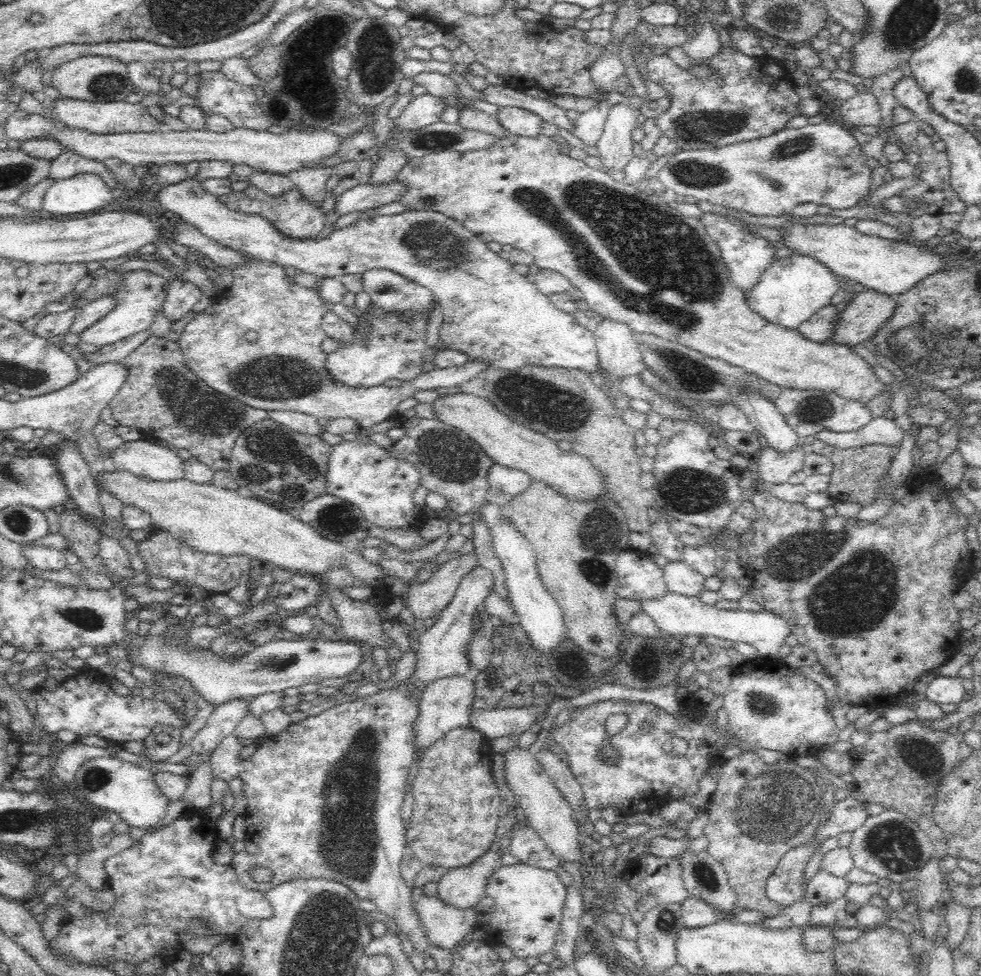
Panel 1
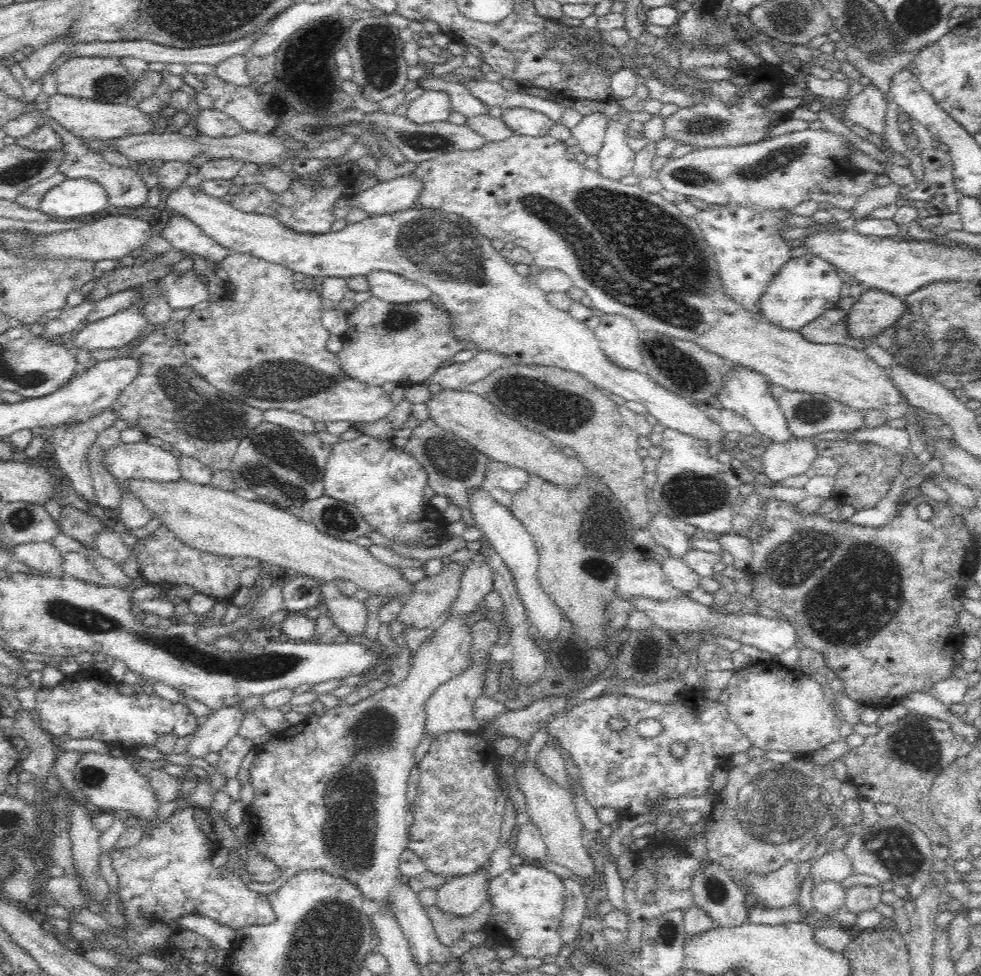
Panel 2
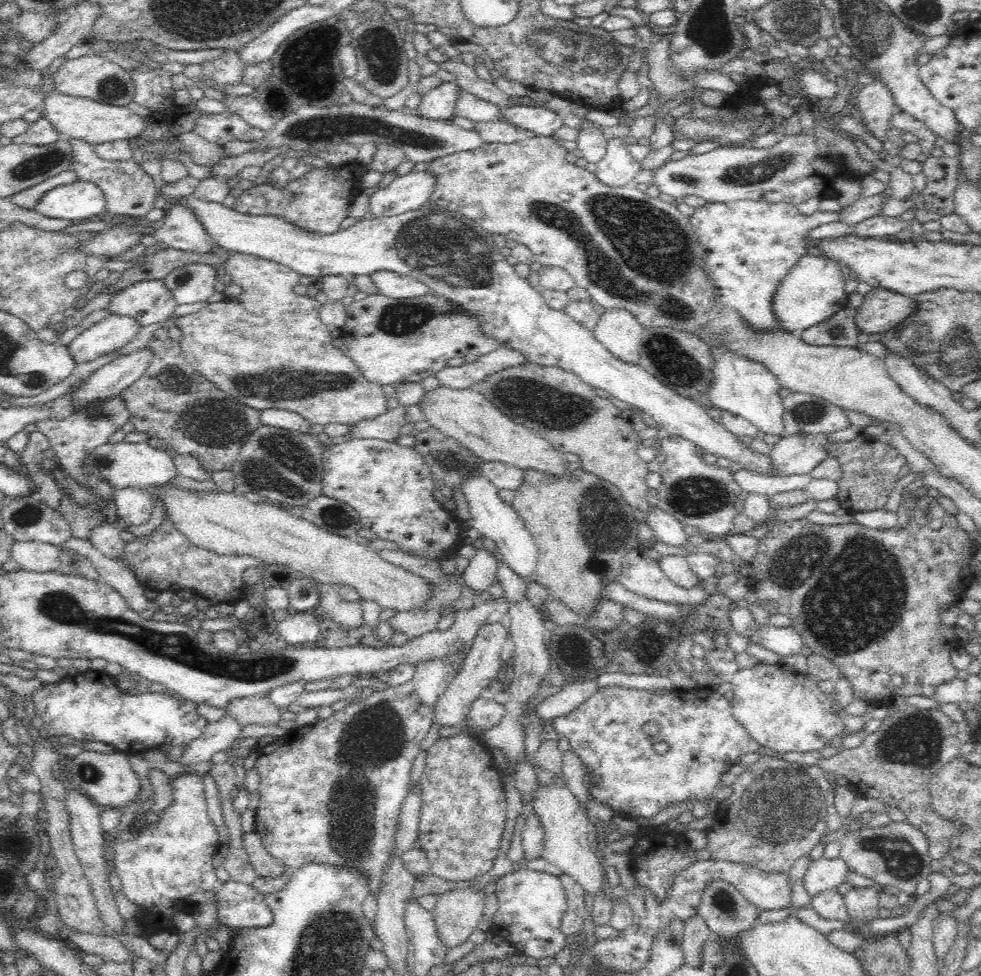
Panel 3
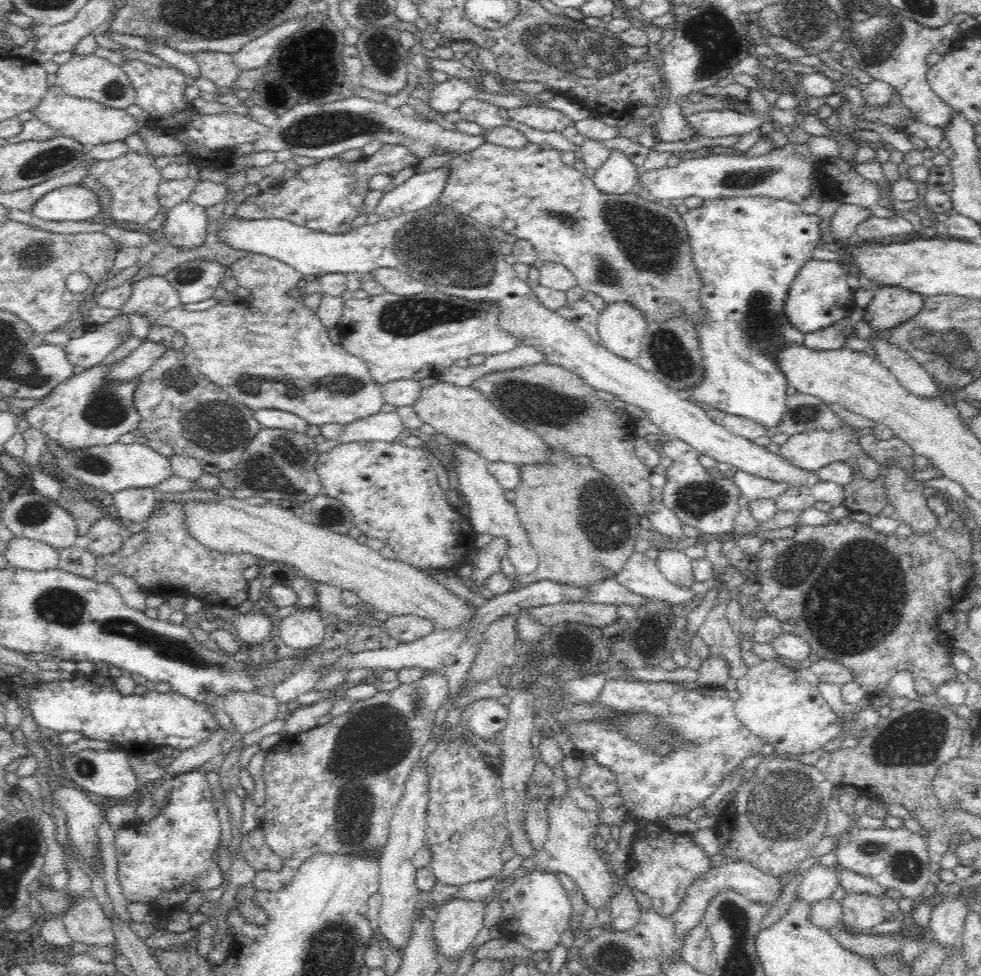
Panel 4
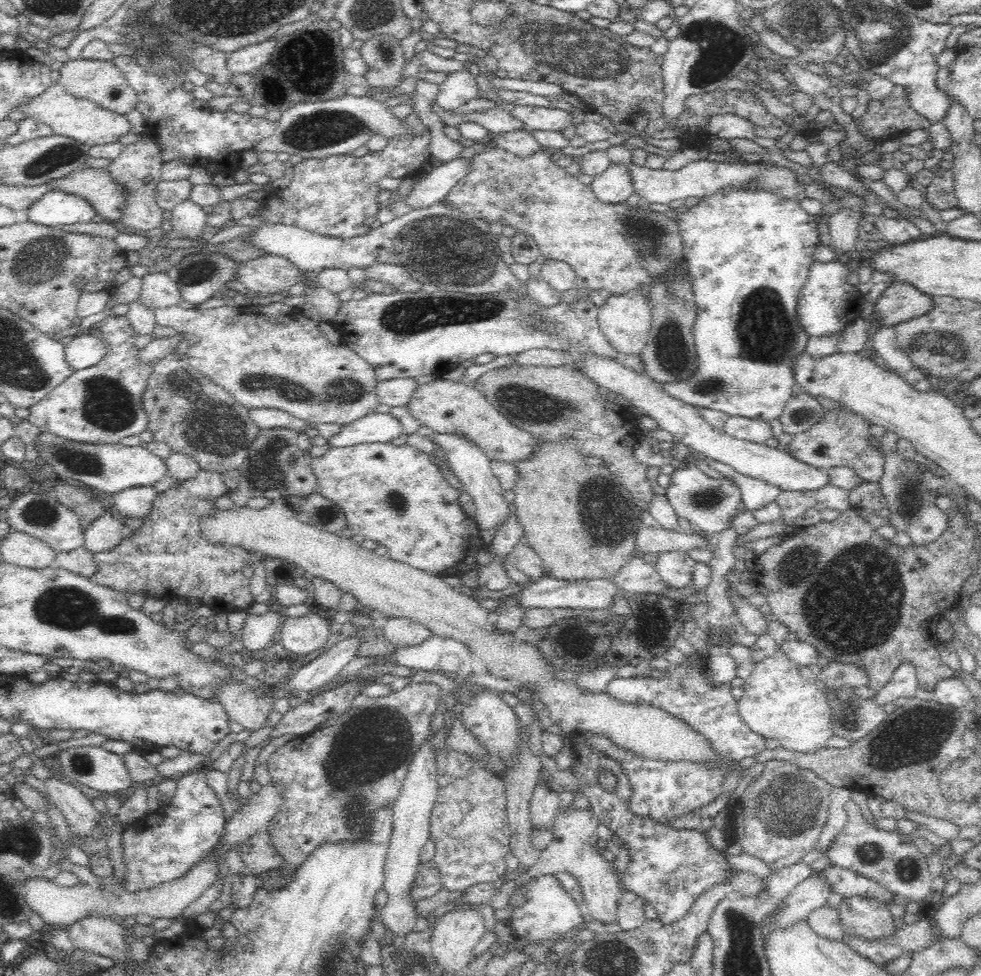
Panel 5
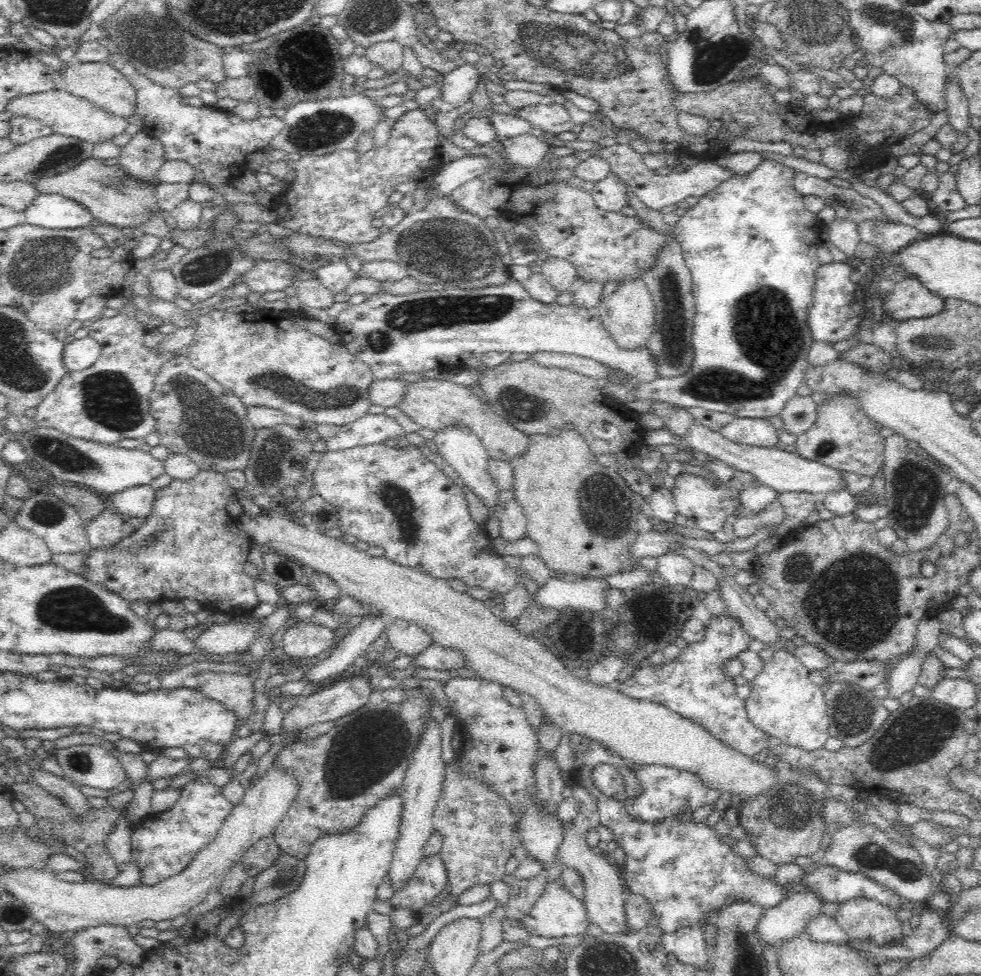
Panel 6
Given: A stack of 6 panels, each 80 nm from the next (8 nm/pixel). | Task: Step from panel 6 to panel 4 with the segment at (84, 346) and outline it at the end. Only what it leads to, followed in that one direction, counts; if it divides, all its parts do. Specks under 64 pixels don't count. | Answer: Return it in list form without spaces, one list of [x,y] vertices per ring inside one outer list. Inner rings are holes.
[[[126,315],[116,316],[94,332],[86,332],[64,345],[66,357],[76,370],[90,369],[101,364],[112,353],[123,333],[130,332]]]

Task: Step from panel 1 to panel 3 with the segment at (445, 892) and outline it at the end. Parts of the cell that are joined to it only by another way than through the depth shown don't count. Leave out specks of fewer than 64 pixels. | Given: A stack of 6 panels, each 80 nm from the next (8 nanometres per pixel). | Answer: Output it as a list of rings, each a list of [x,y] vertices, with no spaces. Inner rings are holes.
[[[458,882],[455,890],[438,896],[432,912],[438,937],[447,952],[466,943],[480,928],[486,892],[470,891],[470,883]]]

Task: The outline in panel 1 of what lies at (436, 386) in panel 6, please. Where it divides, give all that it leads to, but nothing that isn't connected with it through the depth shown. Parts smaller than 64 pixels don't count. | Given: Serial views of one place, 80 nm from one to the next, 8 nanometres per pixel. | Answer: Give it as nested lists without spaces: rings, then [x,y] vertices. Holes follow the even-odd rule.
[[[443,391],[432,402],[432,411],[436,421],[448,425],[451,429],[462,431],[477,442],[493,463],[522,470],[534,480],[551,486],[568,498],[590,500],[609,493],[600,473],[586,458],[573,451],[562,452],[555,440],[532,430],[529,426],[514,422],[485,398],[464,392],[450,394]]]

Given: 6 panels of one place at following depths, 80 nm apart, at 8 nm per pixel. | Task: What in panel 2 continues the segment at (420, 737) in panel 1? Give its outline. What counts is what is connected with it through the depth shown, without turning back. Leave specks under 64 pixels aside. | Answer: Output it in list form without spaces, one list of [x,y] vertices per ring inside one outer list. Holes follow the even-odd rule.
[[[478,621],[471,628],[471,635],[472,647],[469,652],[468,666],[458,676],[442,684],[426,702],[427,721],[425,731],[428,734],[435,734],[437,737],[450,731],[466,731],[472,735],[478,735],[484,729],[476,722],[474,715],[472,715],[472,708],[474,701],[483,694],[488,666],[494,661],[490,658],[490,650],[498,645],[496,642],[500,638],[500,631],[492,621]]]

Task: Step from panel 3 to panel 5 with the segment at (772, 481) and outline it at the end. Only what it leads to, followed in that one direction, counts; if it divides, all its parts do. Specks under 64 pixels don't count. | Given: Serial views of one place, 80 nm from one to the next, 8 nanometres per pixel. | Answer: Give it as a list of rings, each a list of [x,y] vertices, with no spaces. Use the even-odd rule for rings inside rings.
[[[736,473],[732,480],[737,484],[742,497],[742,506],[746,511],[758,510],[774,502],[782,490],[760,479],[753,479]]]

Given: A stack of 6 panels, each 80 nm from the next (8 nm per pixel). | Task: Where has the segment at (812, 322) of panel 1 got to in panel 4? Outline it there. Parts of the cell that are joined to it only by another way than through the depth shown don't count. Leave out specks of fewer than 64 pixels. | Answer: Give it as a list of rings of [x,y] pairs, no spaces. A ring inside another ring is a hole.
[[[855,308],[854,312],[848,318],[844,318],[842,322],[830,326],[826,330],[806,334],[805,348],[817,352],[843,349],[845,341],[850,337],[850,334],[853,334],[855,326],[863,318],[863,314],[861,308]]]

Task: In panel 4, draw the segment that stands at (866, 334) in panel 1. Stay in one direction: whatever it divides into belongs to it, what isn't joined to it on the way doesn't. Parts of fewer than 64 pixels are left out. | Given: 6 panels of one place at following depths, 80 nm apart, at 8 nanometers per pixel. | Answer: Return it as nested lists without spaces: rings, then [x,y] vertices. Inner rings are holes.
[[[882,286],[864,312],[873,333],[893,330],[924,310],[923,297],[901,286]]]

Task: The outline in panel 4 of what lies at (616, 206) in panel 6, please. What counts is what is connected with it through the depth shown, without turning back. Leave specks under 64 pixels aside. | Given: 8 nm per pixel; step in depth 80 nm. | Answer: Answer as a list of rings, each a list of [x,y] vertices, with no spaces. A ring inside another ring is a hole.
[[[612,149],[608,160],[593,176],[594,185],[604,195],[628,194],[637,183],[637,168],[621,151]]]

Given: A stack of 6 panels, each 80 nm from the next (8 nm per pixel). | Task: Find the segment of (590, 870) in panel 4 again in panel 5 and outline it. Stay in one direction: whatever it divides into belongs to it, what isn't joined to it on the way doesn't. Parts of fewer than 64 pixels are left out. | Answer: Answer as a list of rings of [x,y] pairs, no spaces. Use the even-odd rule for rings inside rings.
[[[591,807],[586,810],[569,809],[560,810],[552,823],[554,826],[554,844],[540,854],[540,862],[524,874],[517,876],[516,882],[525,883],[531,879],[543,875],[555,876],[557,873],[568,872],[578,879],[583,892],[583,902],[589,910],[592,920],[598,920],[603,925],[609,927],[611,932],[618,930],[618,901],[624,894],[619,872],[609,864],[595,847],[590,845],[590,837],[597,833],[597,828],[601,824],[598,815],[594,814]]]

